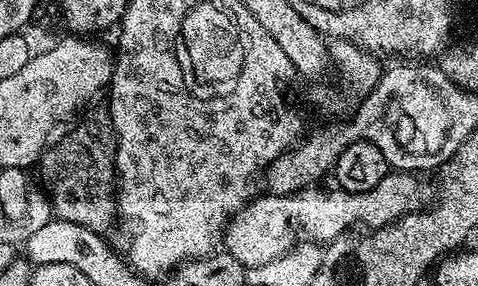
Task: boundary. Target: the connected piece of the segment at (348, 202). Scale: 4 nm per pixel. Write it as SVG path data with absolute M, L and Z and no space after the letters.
M392 170L369 192L345 192L339 186L333 187L333 192L327 192L320 188L324 186L313 186L302 188L290 196L257 195L240 211L232 213L224 230L223 247L238 258L245 269L259 268L295 247L299 232L304 235L301 237L327 242L357 226L368 230L385 228L398 217L421 207L420 184L416 180L419 179L413 173Z

